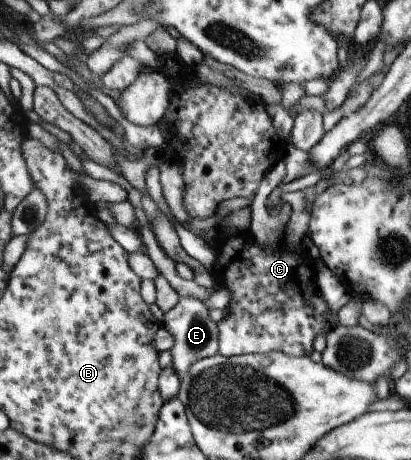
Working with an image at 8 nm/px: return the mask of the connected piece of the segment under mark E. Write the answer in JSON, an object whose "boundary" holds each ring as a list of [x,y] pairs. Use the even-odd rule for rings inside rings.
{"boundary":[[[183,297],[179,304],[165,313],[163,326],[175,337],[176,343],[171,350],[173,358],[171,366],[183,376],[200,360],[215,356],[220,349],[220,330],[218,322],[213,322],[207,306],[201,300]]]}

